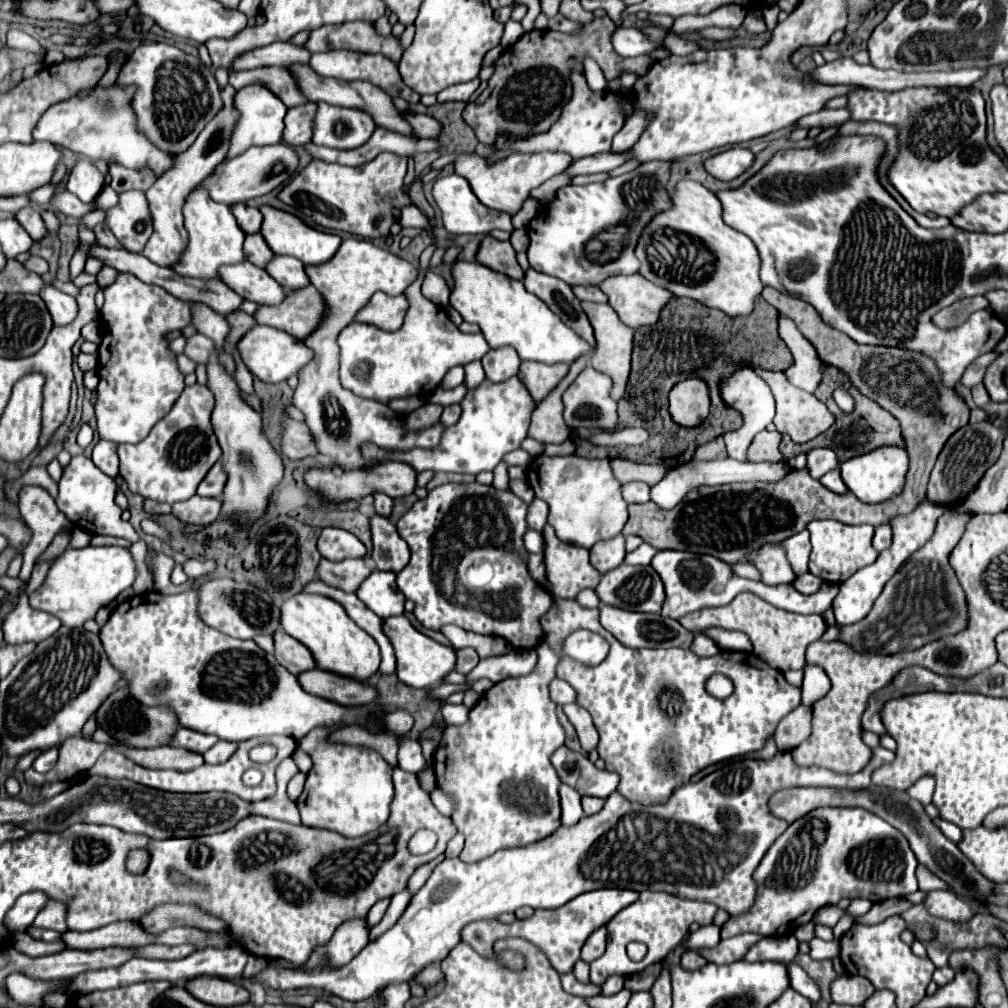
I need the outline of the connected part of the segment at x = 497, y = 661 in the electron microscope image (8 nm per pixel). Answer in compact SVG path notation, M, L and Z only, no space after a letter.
M513 648L509 654L479 660L479 664L471 670L471 674L467 678L469 678L469 682L473 682L477 678L489 678L491 682L497 684L511 676L529 674L535 668L535 664L537 664L535 650L523 650L523 648L515 650Z

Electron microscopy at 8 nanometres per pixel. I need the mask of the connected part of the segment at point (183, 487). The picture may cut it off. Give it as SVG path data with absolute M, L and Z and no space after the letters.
M187 386L171 412L161 418L149 436L137 444L121 444L119 474L125 478L129 490L155 502L183 502L189 500L211 466L221 458L221 446L211 424L213 394L207 386Z

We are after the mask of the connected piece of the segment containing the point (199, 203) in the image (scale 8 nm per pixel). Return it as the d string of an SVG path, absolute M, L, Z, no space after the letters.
M197 190L187 196L183 206L183 216L185 216L185 230L189 234L189 242L181 252L181 258L171 266L179 276L199 278L199 280L221 280L219 268L223 264L239 264L245 260L243 254L245 232L239 228L229 206L213 202L207 190Z

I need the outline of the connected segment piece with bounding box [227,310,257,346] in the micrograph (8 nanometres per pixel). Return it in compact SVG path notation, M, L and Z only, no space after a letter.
M241 310L239 312L231 312L227 316L227 320L231 324L231 332L229 332L229 338L227 338L229 346L235 346L241 340L241 336L245 336L257 324L253 316L249 316L249 314L241 312Z

